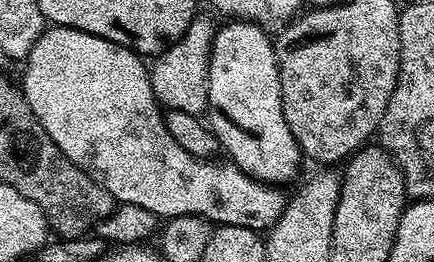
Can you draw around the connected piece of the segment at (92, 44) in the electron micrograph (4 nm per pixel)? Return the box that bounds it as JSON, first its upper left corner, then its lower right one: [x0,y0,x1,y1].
[22,26,286,232]

